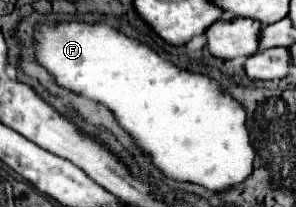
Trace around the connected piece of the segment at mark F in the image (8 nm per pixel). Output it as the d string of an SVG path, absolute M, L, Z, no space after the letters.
M68 23L58 27L40 25L36 29L36 43L36 57L56 77L56 83L108 105L118 123L132 133L140 147L150 155L152 163L166 177L192 181L210 191L222 191L230 185L242 183L252 173L254 149L244 125L244 107L230 95L222 93L220 85L212 85L214 81L210 77L174 67L156 55L148 45L126 37L104 23Z

